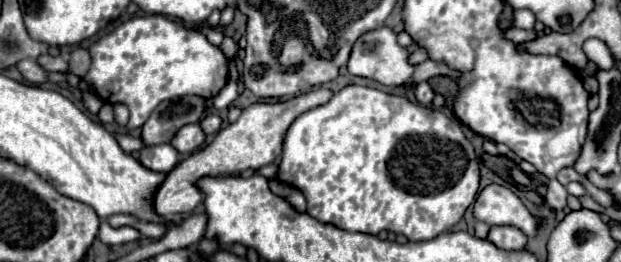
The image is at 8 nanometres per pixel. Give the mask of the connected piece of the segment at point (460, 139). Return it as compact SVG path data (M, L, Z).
M346 85L344 89L340 89L338 93L332 95L332 99L324 105L318 105L306 113L302 113L300 117L296 117L292 121L292 125L288 127L286 135L284 135L284 149L282 149L282 161L280 161L280 169L278 169L278 179L300 189L308 201L308 209L306 213L316 217L318 221L324 223L332 223L340 229L348 229L348 231L362 231L362 233L378 233L378 231L394 231L394 233L404 233L410 241L424 241L424 239L432 239L444 231L448 231L452 225L456 225L466 207L472 205L472 201L476 199L476 193L480 189L480 171L478 171L478 157L474 153L472 143L466 139L466 135L462 133L462 127L458 121L446 117L444 113L424 107L420 103L412 103L406 97L398 97L398 95L388 95L384 91L372 89L372 87L364 87L364 85Z

